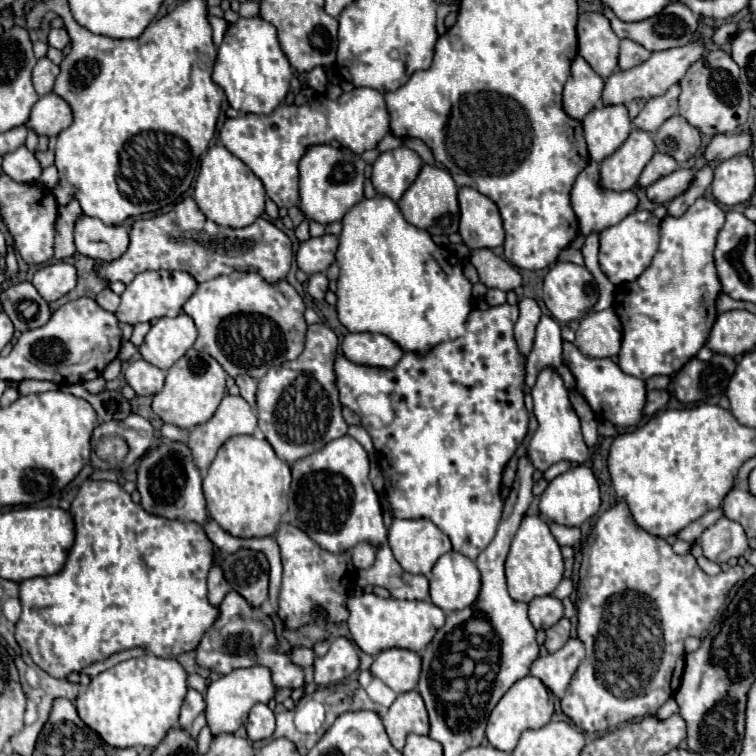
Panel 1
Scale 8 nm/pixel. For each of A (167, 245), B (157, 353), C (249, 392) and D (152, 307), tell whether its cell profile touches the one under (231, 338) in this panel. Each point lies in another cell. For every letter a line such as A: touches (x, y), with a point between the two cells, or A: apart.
A: touches (243, 271)
B: touches (194, 324)
C: touches (246, 375)
D: touches (189, 296)

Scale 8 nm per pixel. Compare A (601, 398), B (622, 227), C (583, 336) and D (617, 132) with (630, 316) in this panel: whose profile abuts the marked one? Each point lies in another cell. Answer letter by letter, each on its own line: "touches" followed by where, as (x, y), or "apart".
A: touches (628, 373)
B: touches (651, 260)
C: touches (621, 330)
D: apart

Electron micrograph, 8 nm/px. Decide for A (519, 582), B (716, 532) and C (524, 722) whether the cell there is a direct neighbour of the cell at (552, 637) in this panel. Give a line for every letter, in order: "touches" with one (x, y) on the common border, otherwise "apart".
A: apart
B: apart
C: apart

